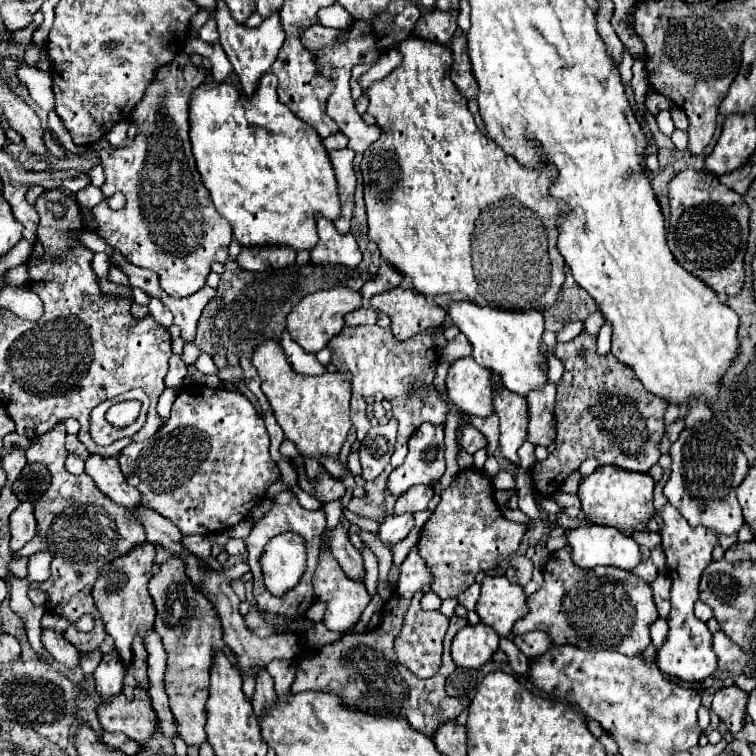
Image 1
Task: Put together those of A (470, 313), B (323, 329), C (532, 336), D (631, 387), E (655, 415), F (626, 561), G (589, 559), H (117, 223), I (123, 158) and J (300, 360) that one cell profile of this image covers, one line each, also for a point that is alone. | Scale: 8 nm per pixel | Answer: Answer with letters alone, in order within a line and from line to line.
A C
B
D E
F G
H I
J

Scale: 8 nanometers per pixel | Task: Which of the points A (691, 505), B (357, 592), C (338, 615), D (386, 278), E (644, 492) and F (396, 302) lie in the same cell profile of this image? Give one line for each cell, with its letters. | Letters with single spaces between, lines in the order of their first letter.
A
B C
D
E
F

